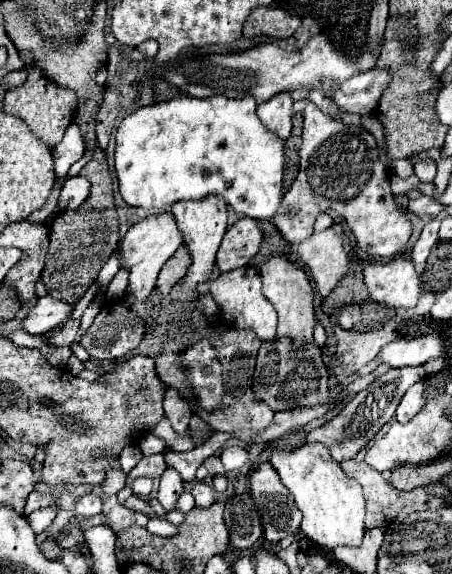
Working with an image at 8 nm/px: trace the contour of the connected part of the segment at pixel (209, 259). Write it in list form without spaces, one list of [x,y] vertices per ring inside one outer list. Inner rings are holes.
[[[205,197],[201,201],[177,201],[173,205],[171,213],[175,215],[175,221],[183,233],[185,245],[193,259],[193,263],[185,275],[185,283],[183,283],[185,291],[191,293],[199,283],[209,279],[209,273],[215,265],[215,253],[227,231],[227,205],[225,205],[225,201],[221,201],[221,197]]]

